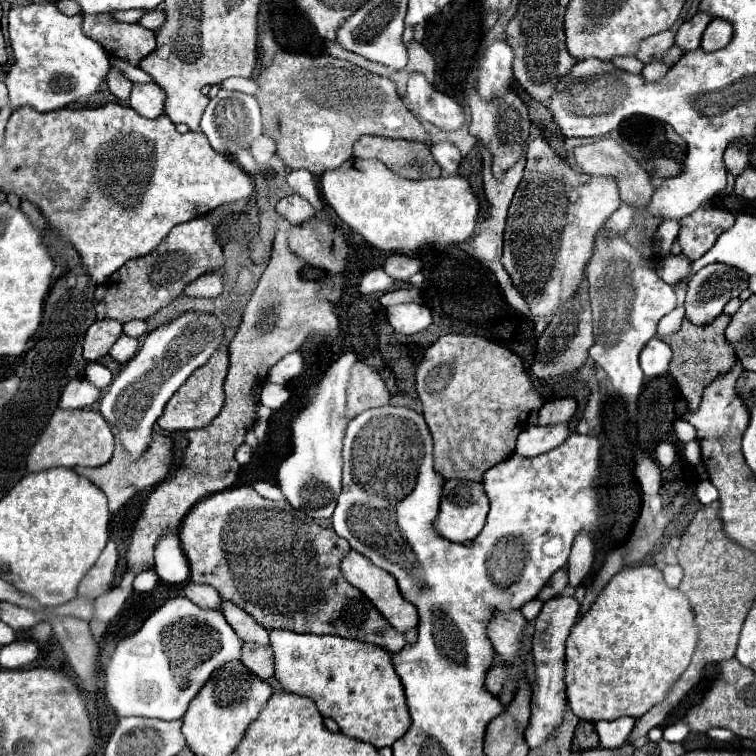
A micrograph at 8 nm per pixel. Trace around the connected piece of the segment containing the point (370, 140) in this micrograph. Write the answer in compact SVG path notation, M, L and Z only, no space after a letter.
M360 137L354 143L354 157L378 159L394 173L406 179L434 179L442 175L440 165L434 161L430 149L422 141L386 139L386 137Z

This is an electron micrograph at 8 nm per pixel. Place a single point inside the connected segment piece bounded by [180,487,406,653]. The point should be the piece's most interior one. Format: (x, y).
(233, 539)

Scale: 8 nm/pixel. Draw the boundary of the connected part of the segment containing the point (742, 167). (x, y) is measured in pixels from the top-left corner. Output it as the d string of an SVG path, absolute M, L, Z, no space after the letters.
M728 147L724 153L724 163L728 173L732 173L734 177L738 177L738 173L746 171L750 167L750 159L748 159L748 149L746 147Z

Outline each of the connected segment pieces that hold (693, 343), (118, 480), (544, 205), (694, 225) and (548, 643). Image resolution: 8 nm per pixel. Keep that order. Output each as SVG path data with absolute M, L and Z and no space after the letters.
M718 315L710 325L692 325L690 321L684 319L682 323L682 329L672 335L672 337L664 337L664 341L670 345L674 357L672 357L672 363L670 363L670 375L674 377L676 385L680 387L684 399L688 401L688 411L694 413L698 409L698 403L700 403L700 397L702 397L702 391L720 375L732 371L734 363L736 363L736 357L730 349L730 345L726 343L724 339L724 329L728 325L730 317L728 315Z
M112 427L112 433L116 437L116 449L114 449L114 455L112 459L106 463L106 465L100 465L100 467L76 467L76 471L80 475L84 475L86 479L94 481L94 485L98 485L106 497L108 497L108 505L110 505L110 511L118 511L120 507L126 505L128 499L132 499L136 493L144 491L144 489L150 489L150 487L156 487L160 481L164 481L170 471L172 471L172 463L174 463L174 455L172 455L172 439L168 435L164 435L162 431L152 431L152 443L148 445L148 449L140 455L140 457L130 457L130 453L124 449L118 433L116 433L116 427Z
M532 139L526 153L524 177L514 193L512 205L508 209L506 229L504 229L504 255L502 265L508 271L514 287L526 299L532 317L548 319L562 303L572 299L584 277L584 267L590 259L594 247L594 235L602 223L620 207L618 187L610 177L590 177L586 173L576 173L566 161L562 161L544 139Z
M700 207L692 215L686 215L680 225L682 229L678 233L678 241L682 245L682 253L696 261L716 243L724 231L734 225L734 215L712 207Z
M554 597L544 603L540 615L536 617L534 637L532 637L532 657L536 667L536 681L532 691L532 717L524 731L528 747L542 745L564 721L566 711L566 685L564 685L564 643L570 627L578 619L578 601L574 597Z

